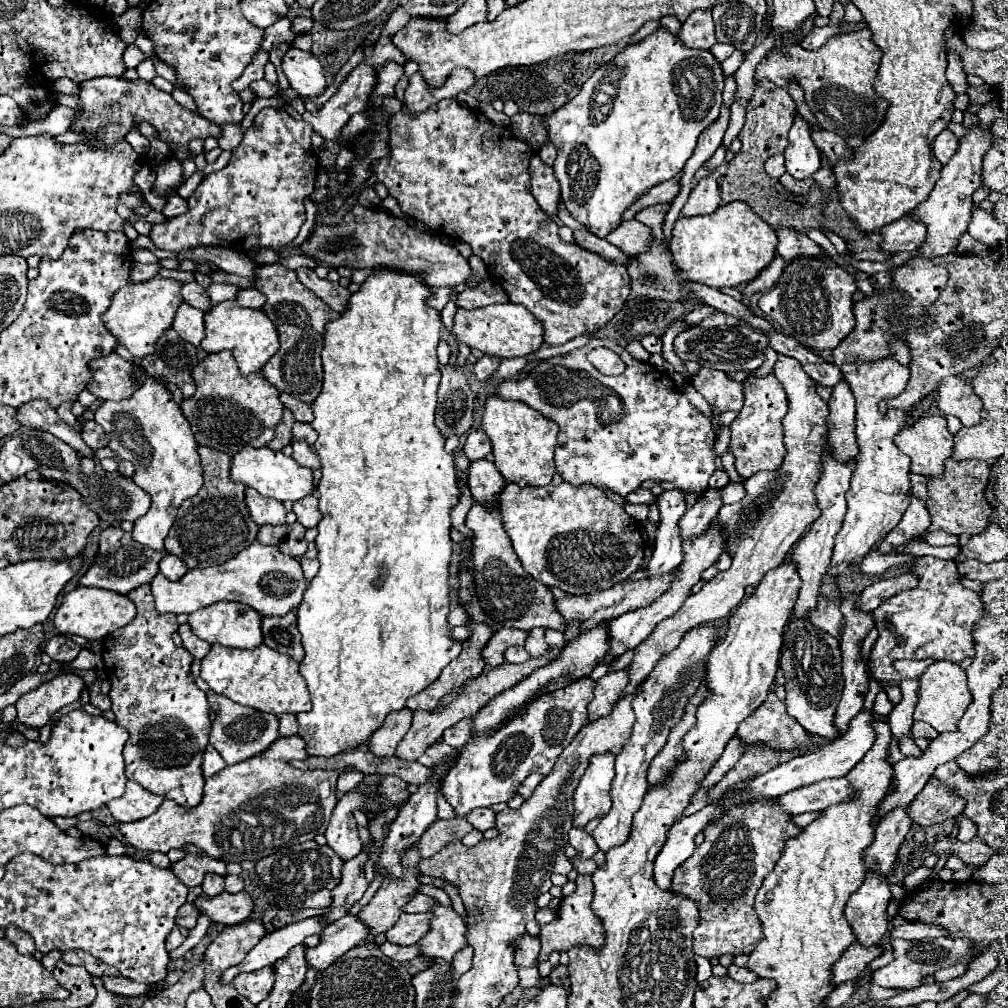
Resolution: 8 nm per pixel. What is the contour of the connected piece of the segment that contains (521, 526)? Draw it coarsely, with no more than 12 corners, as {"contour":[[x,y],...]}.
{"contour":[[593,484],[519,486],[499,514],[567,594],[637,572],[639,522]]}

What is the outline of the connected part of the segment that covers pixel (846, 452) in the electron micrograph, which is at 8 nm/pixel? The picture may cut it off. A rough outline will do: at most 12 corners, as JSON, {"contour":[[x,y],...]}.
{"contour":[[841,380],[829,398],[829,440],[855,460],[855,400]]}

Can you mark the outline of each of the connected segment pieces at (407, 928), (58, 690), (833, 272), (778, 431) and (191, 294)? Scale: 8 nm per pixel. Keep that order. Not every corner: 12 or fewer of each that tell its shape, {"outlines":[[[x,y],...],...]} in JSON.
{"outlines":[[[431,912],[407,914],[387,930],[401,946],[419,942],[431,930]],[[59,674],[17,700],[17,720],[43,728],[85,682]],[[799,256],[759,308],[807,348],[855,324],[855,276]],[[773,374],[741,382],[729,452],[743,478],[785,458],[787,396]],[[199,282],[181,286],[183,300],[199,310],[207,310],[209,298]]]}

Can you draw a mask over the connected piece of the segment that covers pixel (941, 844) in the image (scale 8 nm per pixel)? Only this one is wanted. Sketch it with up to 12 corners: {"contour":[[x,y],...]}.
{"contour":[[941,838],[935,854],[951,852],[969,866],[983,866],[995,848],[973,838],[969,844]]}

